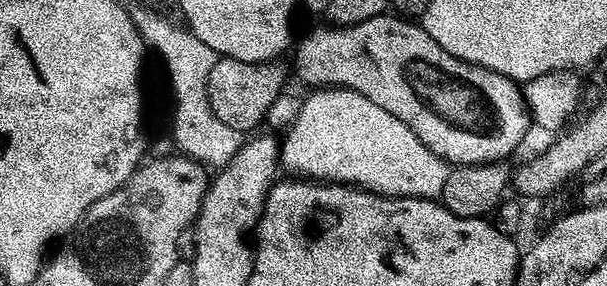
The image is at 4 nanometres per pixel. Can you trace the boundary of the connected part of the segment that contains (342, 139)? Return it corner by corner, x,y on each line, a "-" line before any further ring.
318,87
311,93
314,94
302,101
296,119
280,141
280,165
285,172
286,169
290,172
287,174
319,183
345,183
367,189
369,193
379,193
381,197
419,197
429,201
441,198
444,179
448,179
451,166
428,151
408,123
384,111
384,107
372,103
372,99
360,95
360,91

